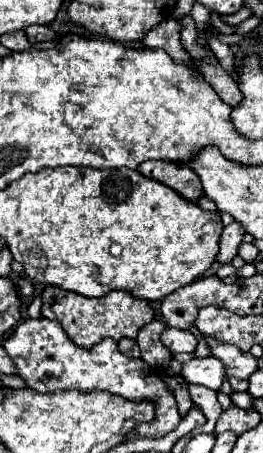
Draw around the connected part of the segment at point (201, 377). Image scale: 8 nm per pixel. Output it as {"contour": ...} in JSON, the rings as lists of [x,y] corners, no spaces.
{"contour":[[[209,355],[205,359],[199,359],[199,357],[193,357],[189,363],[183,365],[183,371],[181,371],[183,379],[187,383],[197,383],[197,385],[205,385],[213,391],[221,389],[221,383],[223,379],[227,377],[225,375],[225,367],[221,365],[221,359]]]}

